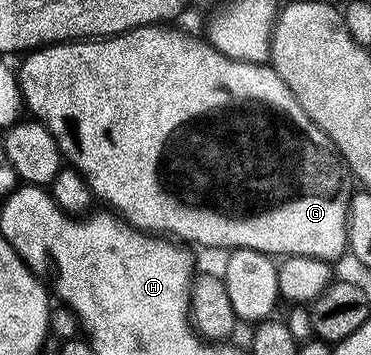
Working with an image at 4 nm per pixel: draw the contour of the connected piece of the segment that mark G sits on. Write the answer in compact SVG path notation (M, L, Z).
M170 24L141 26L123 34L114 34L111 38L55 42L29 51L21 59L22 67L19 65L16 70L25 109L29 113L31 110L34 113L31 115L48 128L58 149L62 151L63 159L82 174L93 197L111 202L115 207L110 206L137 230L157 232L162 236L170 235L187 243L199 242L202 246L256 249L271 256L299 254L335 260L342 253L345 255L348 250L346 221L352 190L351 187L346 187L348 170L342 157L338 155L338 149L334 147L334 141L312 121L304 108L300 108L296 96L292 96L288 84L280 80L273 66L232 60L210 45L209 41L202 39L201 42L182 30L173 30L174 28Z

